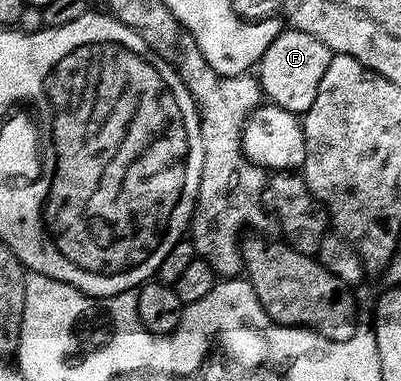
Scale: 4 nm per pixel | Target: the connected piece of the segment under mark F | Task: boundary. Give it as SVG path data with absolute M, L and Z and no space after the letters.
M281 29L274 44L262 52L258 63L258 81L263 97L273 106L303 116L310 104L314 104L314 96L318 96L318 84L322 84L322 76L326 76L326 68L330 68L332 55L332 50L326 48L322 40L314 40L314 36L307 32Z

